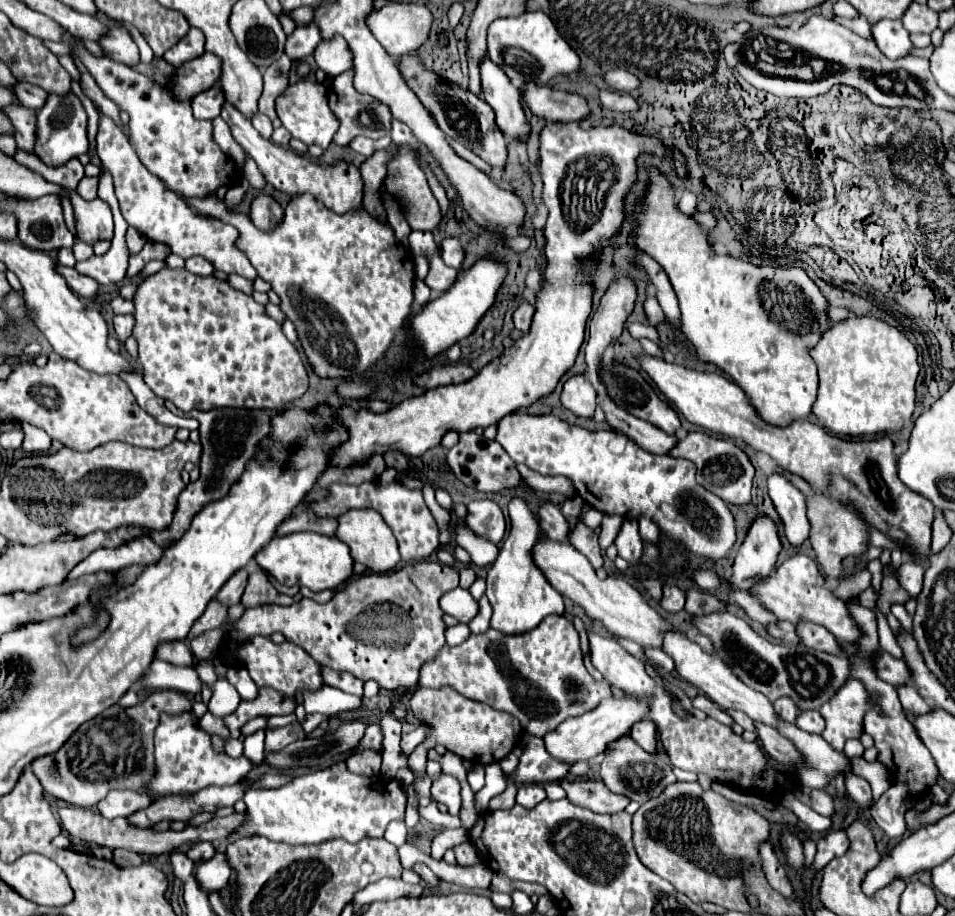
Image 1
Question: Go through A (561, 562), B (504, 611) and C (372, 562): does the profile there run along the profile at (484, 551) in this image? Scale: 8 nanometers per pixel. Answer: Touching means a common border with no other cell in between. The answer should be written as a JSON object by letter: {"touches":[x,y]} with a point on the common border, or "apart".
{"A":"apart","B":{"touches":[495,560]},"C":"apart"}

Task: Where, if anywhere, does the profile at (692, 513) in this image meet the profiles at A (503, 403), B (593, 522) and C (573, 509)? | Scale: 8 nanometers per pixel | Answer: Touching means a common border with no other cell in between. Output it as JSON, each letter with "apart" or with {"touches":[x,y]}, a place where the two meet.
{"A":{"touches":[509,413]},"B":{"touches":[597,509]},"C":{"touches":[582,498]}}

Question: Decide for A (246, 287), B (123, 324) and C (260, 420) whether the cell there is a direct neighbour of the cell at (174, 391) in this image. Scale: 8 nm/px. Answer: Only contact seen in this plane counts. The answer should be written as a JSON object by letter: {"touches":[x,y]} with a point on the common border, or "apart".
{"A":{"touches":[237,289]},"B":{"touches":[134,323]},"C":{"touches":[234,407]}}

